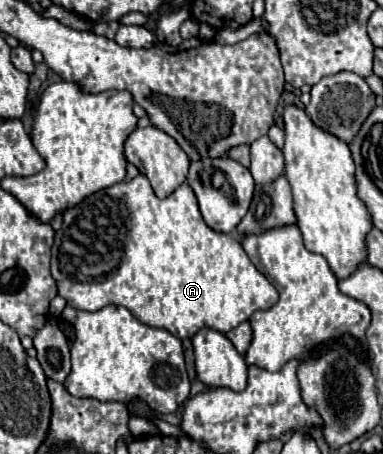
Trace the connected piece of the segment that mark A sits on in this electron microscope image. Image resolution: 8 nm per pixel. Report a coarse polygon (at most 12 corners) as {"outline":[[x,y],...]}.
{"outline":[[188,183],[86,197],[52,247],[74,309],[194,337],[278,301]]}

